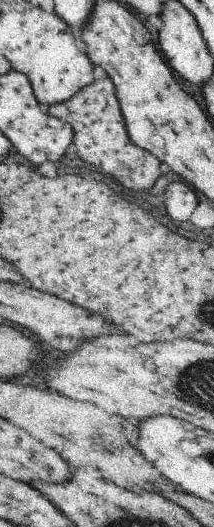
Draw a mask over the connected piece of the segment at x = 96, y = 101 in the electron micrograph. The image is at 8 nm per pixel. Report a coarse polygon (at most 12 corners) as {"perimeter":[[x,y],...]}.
{"perimeter":[[107,76],[44,110],[79,159],[125,189],[160,161],[131,143]]}

